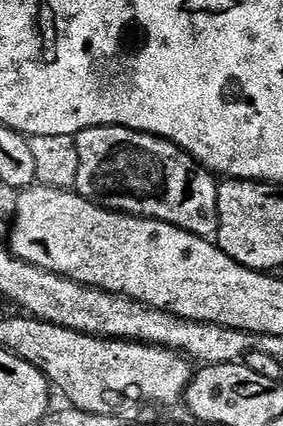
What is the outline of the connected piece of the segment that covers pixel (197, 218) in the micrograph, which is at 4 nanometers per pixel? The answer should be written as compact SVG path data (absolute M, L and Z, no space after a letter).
M95 126L75 135L78 150L78 174L75 193L87 202L115 210L121 214L133 214L136 218L152 218L196 234L199 238L211 239L216 233L217 179L207 166L201 166L195 158L167 142L156 134L144 134L125 126Z

